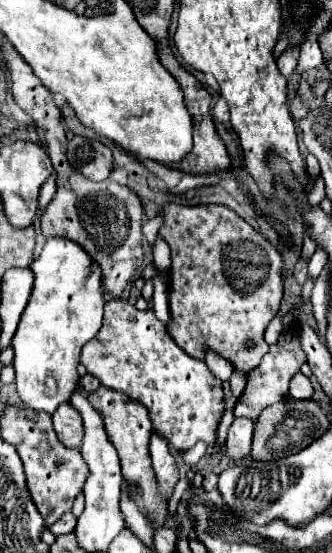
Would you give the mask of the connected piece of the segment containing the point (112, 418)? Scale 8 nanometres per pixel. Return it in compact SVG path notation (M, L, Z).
M98 388L96 392L90 392L88 402L102 416L106 434L108 434L110 442L116 446L116 450L120 454L124 480L128 484L134 484L140 490L142 506L148 514L148 520L150 520L152 528L154 530L166 528L166 518L168 518L170 510L168 510L168 500L158 492L158 484L156 484L156 476L154 476L152 460L150 460L150 452L148 452L148 440L150 440L150 434L152 434L152 424L150 424L150 418L148 418L148 410L142 404L132 402L124 394L120 394L116 390L110 390L110 388Z

